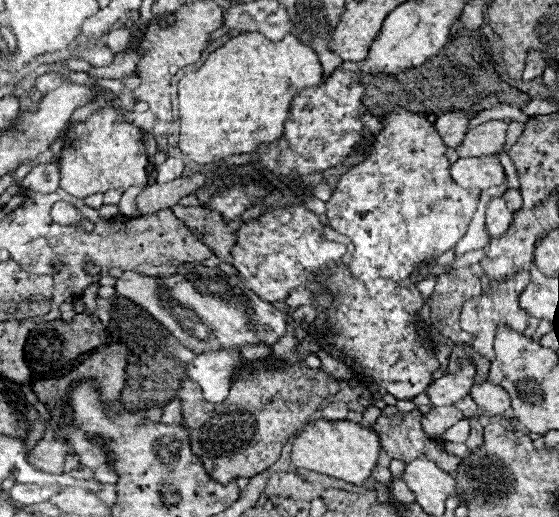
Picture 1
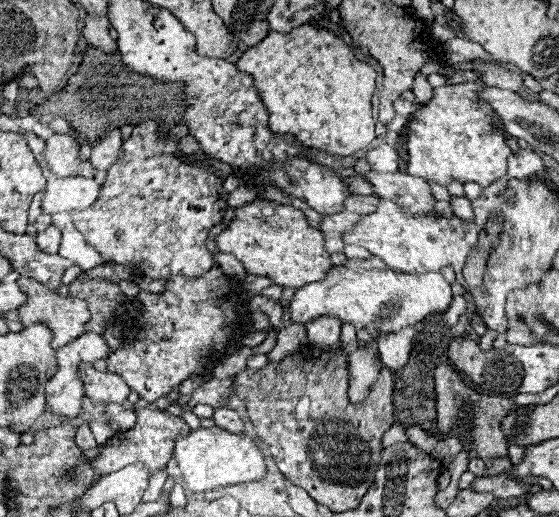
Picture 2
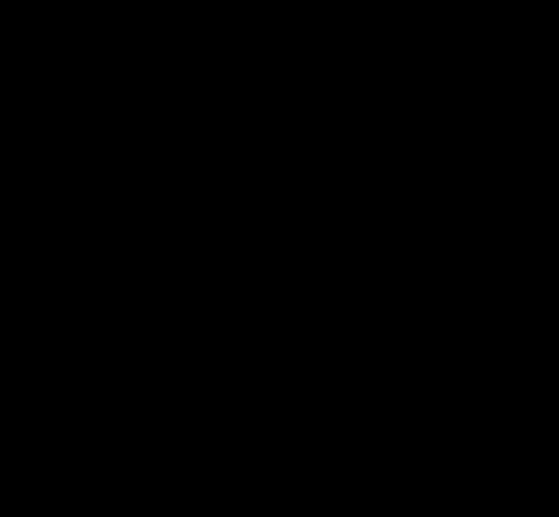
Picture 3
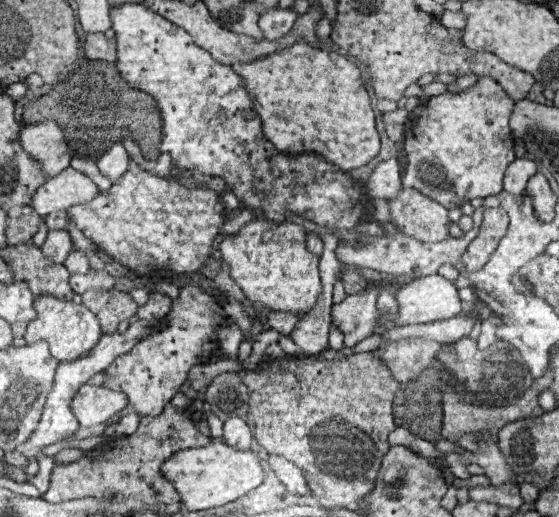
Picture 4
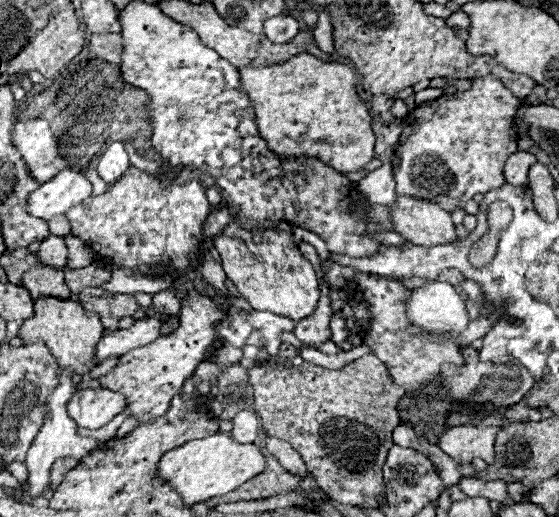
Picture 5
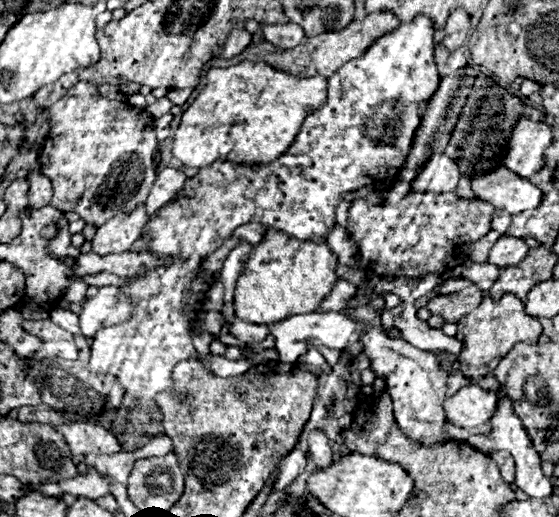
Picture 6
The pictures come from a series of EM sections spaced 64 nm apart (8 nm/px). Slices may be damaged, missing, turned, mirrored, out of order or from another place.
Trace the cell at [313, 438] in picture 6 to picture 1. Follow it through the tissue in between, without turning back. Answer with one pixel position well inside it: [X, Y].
[337, 411]

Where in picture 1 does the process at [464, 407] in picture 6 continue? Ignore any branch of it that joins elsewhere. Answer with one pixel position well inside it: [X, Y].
[447, 389]

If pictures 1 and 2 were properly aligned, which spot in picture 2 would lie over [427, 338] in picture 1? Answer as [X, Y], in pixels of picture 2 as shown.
[126, 331]

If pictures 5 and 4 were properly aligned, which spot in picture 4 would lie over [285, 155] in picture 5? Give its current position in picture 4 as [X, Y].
[295, 159]

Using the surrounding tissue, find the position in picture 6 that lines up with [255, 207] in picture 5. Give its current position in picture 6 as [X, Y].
[293, 211]

